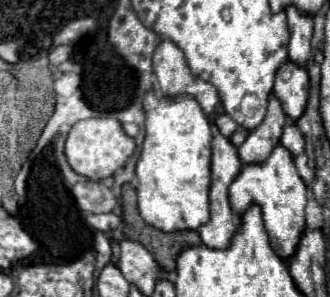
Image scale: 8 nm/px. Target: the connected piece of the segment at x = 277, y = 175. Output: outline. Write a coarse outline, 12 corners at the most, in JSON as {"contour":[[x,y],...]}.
{"contour":[[277,143],[229,185],[239,215],[261,207],[271,247],[287,261],[305,227],[305,183]]}

